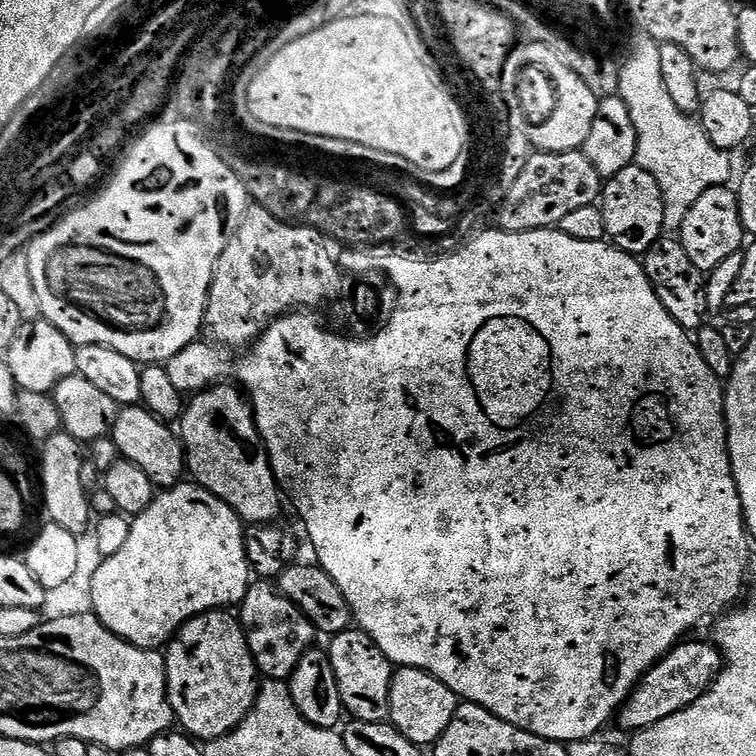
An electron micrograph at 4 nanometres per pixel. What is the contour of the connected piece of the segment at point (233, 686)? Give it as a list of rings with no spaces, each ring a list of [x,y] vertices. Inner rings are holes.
[[[228,610],[204,612],[192,620],[187,620],[167,645],[166,671],[168,705],[172,708],[172,715],[187,735],[200,742],[220,740],[229,732],[233,732],[252,713],[252,707],[256,704],[256,694],[262,687],[252,651],[248,649],[244,637],[244,626]]]

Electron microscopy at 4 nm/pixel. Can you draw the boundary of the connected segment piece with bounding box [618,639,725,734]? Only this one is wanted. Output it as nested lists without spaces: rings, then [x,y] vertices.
[[[691,640],[671,648],[636,685],[628,703],[618,713],[618,724],[620,720],[628,734],[655,728],[662,718],[670,718],[686,710],[711,690],[713,682],[719,678],[725,666],[724,655],[715,643],[703,644],[700,640]]]

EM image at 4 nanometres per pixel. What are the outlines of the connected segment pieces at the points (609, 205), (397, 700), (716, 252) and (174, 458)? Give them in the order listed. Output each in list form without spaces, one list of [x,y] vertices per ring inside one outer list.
[[[635,162],[626,170],[618,170],[618,174],[607,177],[598,201],[598,207],[606,218],[607,239],[617,248],[624,252],[630,252],[637,258],[643,257],[644,253],[650,250],[650,246],[654,246],[654,242],[658,242],[665,235],[664,195],[662,190],[658,186],[658,182],[654,182],[652,175],[646,170],[642,170],[640,165]]]
[[[397,667],[390,677],[386,693],[386,716],[390,723],[411,742],[434,746],[456,713],[458,697],[438,678],[420,668]]]
[[[721,186],[706,190],[698,202],[689,210],[683,223],[678,229],[680,245],[690,254],[690,262],[698,266],[705,274],[713,272],[718,262],[726,262],[730,254],[741,251],[745,246],[746,233],[740,217],[740,197],[731,187]]]
[[[124,406],[117,411],[116,423],[112,425],[110,437],[116,444],[116,451],[134,466],[142,466],[157,489],[176,487],[186,476],[186,453],[183,443],[165,421],[143,406]]]

